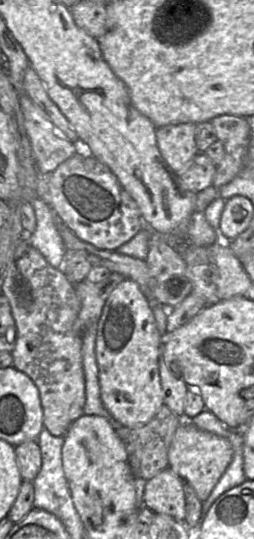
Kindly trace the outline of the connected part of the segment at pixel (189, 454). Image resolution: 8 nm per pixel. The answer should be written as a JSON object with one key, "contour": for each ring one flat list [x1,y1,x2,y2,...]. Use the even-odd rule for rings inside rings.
{"contour":[[182,423,175,431,168,451,169,468,193,487,203,503,230,465,233,454,233,447,226,438,202,430,193,423]]}

